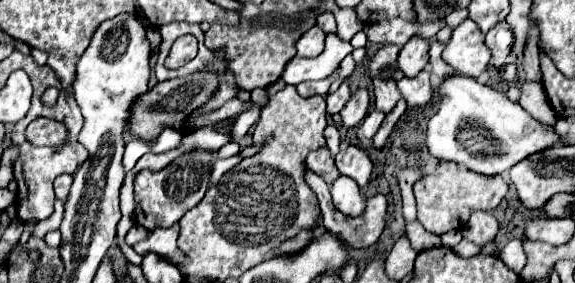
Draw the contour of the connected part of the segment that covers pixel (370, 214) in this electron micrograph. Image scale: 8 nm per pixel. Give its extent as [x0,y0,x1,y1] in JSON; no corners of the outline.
[307,170,387,248]

